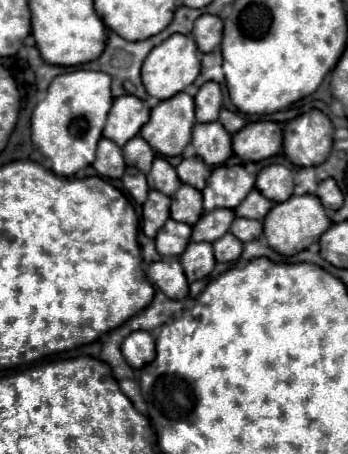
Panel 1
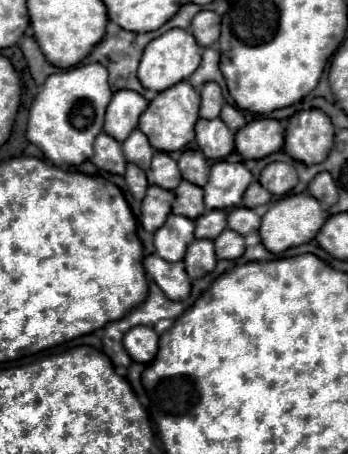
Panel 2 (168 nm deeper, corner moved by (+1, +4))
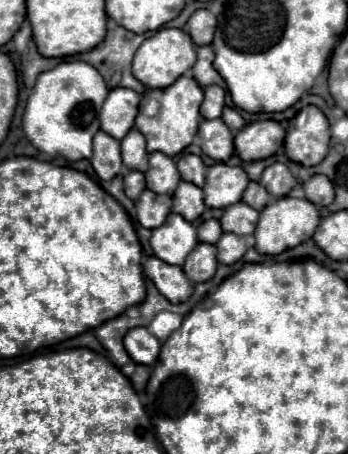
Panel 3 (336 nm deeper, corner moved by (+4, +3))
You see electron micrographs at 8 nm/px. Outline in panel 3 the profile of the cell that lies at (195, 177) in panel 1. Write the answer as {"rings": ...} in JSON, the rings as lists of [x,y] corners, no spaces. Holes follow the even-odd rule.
{"rings":[[[186,153],[178,159],[178,171],[182,175],[184,181],[190,181],[198,187],[204,187],[204,175],[206,175],[206,167],[202,163],[202,159],[198,155]]]}

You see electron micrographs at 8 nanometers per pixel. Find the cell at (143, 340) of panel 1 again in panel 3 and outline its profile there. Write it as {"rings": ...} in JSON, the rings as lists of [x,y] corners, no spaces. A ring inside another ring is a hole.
{"rings":[[[134,327],[124,337],[124,347],[136,363],[152,365],[158,359],[162,343],[146,327]]]}

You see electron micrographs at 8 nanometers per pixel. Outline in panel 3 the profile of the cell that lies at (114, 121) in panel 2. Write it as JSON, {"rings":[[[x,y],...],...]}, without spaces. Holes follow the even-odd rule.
{"rings":[[[124,87],[112,89],[100,113],[100,129],[118,141],[124,139],[124,135],[134,127],[138,103],[140,95],[136,91]]]}

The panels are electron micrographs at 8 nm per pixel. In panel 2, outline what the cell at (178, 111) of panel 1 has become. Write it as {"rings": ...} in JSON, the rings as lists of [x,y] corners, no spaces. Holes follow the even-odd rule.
{"rings":[[[179,82],[157,94],[139,118],[139,130],[147,134],[151,146],[159,152],[175,152],[195,138],[195,122],[199,118],[199,92],[189,82]]]}

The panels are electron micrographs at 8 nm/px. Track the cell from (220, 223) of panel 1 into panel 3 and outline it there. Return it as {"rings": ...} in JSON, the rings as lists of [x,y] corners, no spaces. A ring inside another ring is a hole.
{"rings":[[[210,219],[210,221],[204,221],[200,227],[198,227],[198,239],[204,241],[204,243],[216,243],[222,235],[222,227],[216,219]]]}

